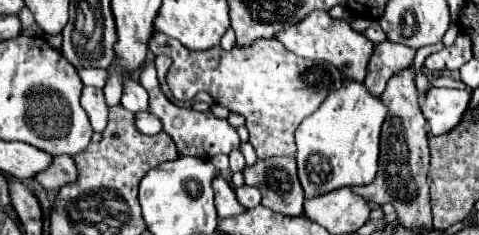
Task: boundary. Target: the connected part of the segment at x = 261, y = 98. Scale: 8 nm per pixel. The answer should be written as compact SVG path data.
M153 33L151 41L149 41L149 51L153 55L167 55L173 59L173 65L167 73L167 85L169 85L171 95L175 99L189 101L199 91L207 91L215 103L227 107L231 113L243 115L245 125L249 129L249 143L255 147L259 159L273 157L273 155L295 155L293 135L295 135L299 123L307 115L311 115L311 111L317 109L331 91L335 91L343 85L343 75L337 67L333 67L329 63L317 63L317 61L301 59L301 57L293 55L291 51L287 51L277 39L257 41L249 49L235 45L235 49L225 51L223 47L217 45L213 49L207 49L207 51L189 51L187 47L177 43L177 39L171 39L163 33Z

